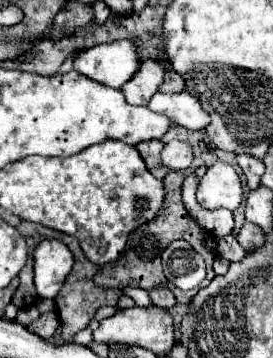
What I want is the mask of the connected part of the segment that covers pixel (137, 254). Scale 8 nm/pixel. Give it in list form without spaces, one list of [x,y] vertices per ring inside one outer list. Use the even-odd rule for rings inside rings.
[[[170,171],[166,177],[164,177],[164,191],[166,191],[166,201],[164,201],[164,209],[158,213],[158,217],[154,221],[148,221],[146,225],[138,227],[130,239],[128,239],[128,247],[124,251],[122,257],[118,257],[114,263],[108,263],[100,269],[100,275],[102,277],[94,277],[94,281],[102,287],[126,287],[126,285],[134,285],[134,287],[142,287],[142,289],[152,289],[152,287],[158,287],[158,285],[168,285],[168,289],[174,293],[176,301],[178,303],[188,303],[196,293],[198,289],[190,289],[190,291],[180,291],[176,289],[172,283],[166,283],[164,275],[162,275],[162,265],[160,265],[160,253],[176,239],[184,239],[188,243],[192,243],[192,247],[204,257],[206,265],[208,265],[208,277],[204,279],[204,285],[210,283],[210,279],[214,277],[214,271],[212,271],[212,263],[214,259],[218,257],[216,255],[216,245],[212,241],[212,235],[202,229],[186,211],[184,203],[182,203],[182,181],[184,177],[188,175],[188,171]]]

